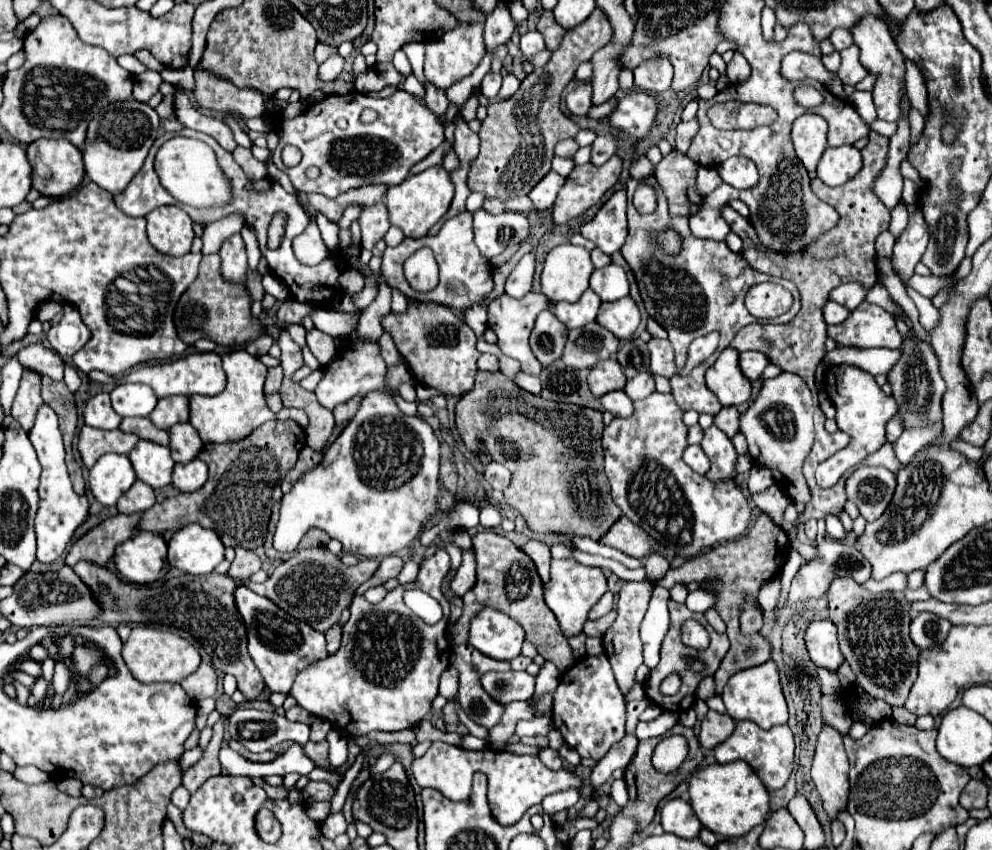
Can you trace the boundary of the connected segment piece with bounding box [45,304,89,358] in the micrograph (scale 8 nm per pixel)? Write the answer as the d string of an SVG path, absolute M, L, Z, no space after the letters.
M65 304L61 322L51 326L45 336L57 354L71 358L89 340L89 328L83 324L77 308Z

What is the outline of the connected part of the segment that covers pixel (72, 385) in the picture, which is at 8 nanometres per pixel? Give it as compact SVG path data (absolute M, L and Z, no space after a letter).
M65 364L65 378L63 380L65 380L65 384L69 386L71 392L77 392L81 380L79 380L79 376L77 376L77 372L75 372L75 368L71 364Z

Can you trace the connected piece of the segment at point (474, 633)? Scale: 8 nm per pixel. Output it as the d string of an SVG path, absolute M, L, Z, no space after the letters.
M485 606L473 618L469 626L469 644L479 652L497 658L513 660L523 646L525 630L507 614Z

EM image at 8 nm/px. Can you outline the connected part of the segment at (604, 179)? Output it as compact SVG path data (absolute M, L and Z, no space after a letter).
M616 154L603 166L575 166L553 204L555 224L565 224L571 218L581 216L587 208L595 206L603 194L619 180L622 169L623 160Z

